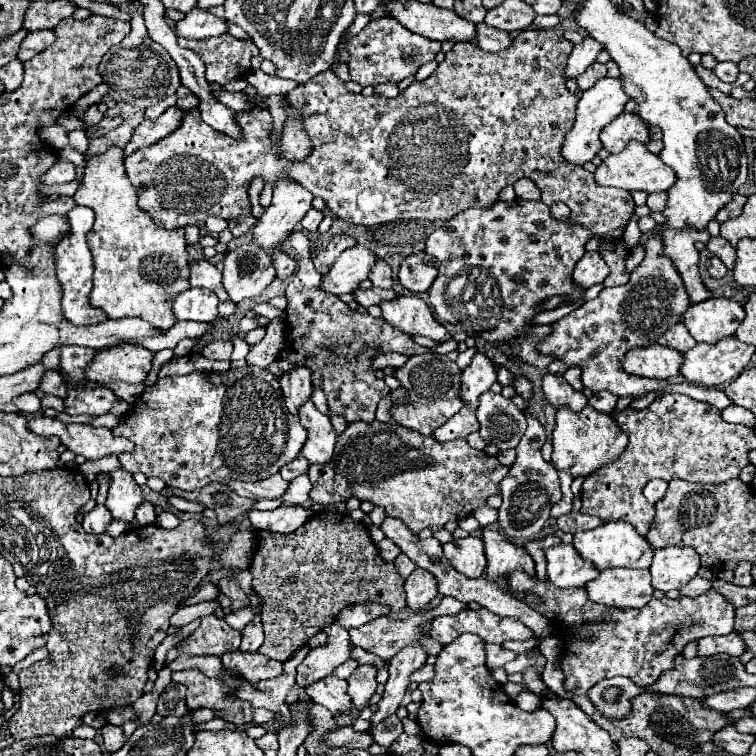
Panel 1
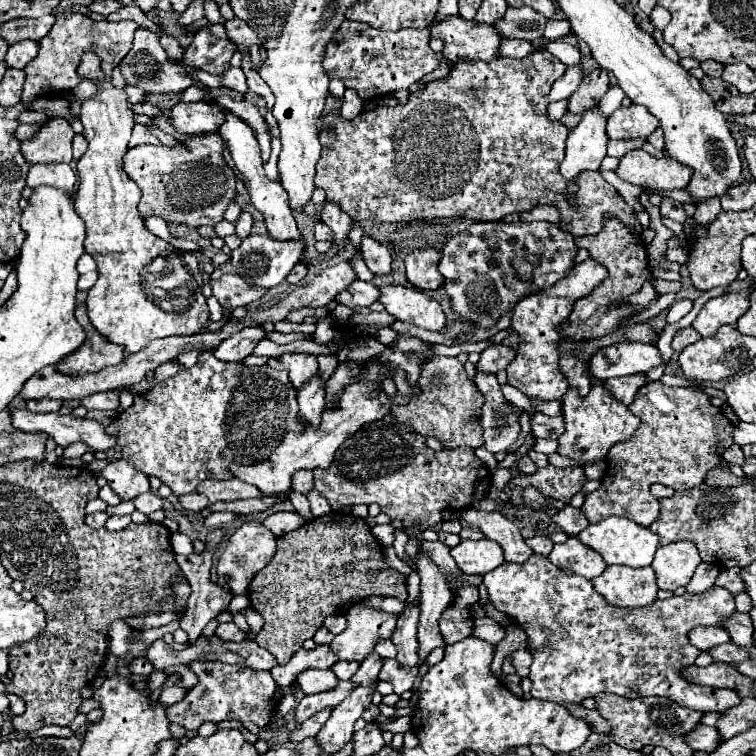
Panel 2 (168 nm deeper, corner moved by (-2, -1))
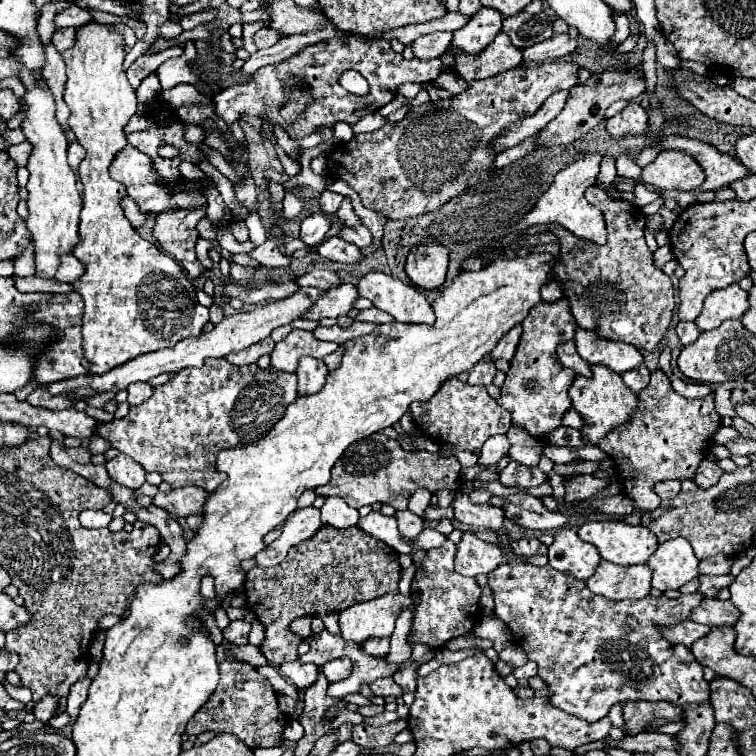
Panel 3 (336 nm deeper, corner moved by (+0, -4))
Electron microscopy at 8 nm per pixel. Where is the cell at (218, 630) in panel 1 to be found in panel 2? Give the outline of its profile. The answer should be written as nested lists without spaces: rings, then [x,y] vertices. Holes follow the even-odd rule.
[[[230,622],[230,624],[218,624],[216,636],[224,638],[224,640],[232,640],[232,642],[242,642],[242,640],[246,640],[246,634],[244,634],[234,622]]]

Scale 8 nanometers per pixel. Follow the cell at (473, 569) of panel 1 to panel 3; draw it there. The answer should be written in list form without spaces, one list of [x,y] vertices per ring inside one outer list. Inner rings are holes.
[[[464,533],[456,547],[456,571],[464,577],[476,577],[480,573],[486,575],[506,563],[506,557],[498,545],[484,543],[474,533]]]

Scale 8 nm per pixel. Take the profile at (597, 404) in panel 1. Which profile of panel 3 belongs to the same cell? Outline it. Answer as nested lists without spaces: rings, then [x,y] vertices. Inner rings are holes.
[[[640,365],[638,369],[624,373],[622,375],[622,381],[628,385],[630,391],[634,391],[638,395],[642,389],[646,389],[646,385],[650,381],[650,371],[646,369],[646,365]]]

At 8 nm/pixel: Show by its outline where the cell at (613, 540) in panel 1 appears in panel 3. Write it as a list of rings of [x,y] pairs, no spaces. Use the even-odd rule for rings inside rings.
[[[614,519],[588,521],[578,529],[578,537],[592,543],[600,551],[602,559],[616,565],[646,563],[658,547],[654,533],[646,527],[634,527]]]

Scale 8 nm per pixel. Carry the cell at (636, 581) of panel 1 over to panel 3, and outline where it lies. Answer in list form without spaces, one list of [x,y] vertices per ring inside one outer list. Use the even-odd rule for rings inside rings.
[[[600,561],[596,573],[586,581],[592,593],[602,595],[610,601],[622,599],[644,599],[650,595],[650,567],[648,565],[614,565]]]

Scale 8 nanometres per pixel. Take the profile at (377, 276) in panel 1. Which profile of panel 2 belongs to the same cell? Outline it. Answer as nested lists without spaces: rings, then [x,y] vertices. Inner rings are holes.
[[[364,234],[362,242],[360,242],[360,250],[362,250],[362,256],[364,256],[368,268],[374,274],[390,274],[390,250],[384,244],[380,244],[374,238],[370,238],[368,234]]]

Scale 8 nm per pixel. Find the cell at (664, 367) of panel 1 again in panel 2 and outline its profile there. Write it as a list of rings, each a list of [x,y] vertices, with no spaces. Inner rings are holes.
[[[622,342],[600,348],[590,358],[590,372],[598,380],[610,380],[616,376],[648,372],[658,364],[662,364],[662,356],[654,344]]]

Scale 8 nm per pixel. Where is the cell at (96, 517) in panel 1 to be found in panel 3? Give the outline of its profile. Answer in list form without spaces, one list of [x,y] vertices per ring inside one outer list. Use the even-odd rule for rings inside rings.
[[[82,511],[82,513],[80,513],[80,523],[82,523],[86,529],[108,527],[110,521],[112,521],[112,515],[104,513],[104,511]]]

